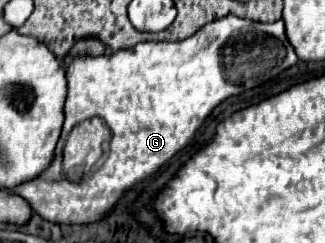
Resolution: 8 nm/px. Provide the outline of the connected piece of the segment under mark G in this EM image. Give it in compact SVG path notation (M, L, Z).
M226 16L222 20L210 22L200 28L194 36L180 42L140 42L130 50L118 50L104 56L80 56L70 66L66 66L68 76L68 98L66 98L66 122L62 128L60 140L66 140L68 132L82 120L100 116L112 130L112 152L98 172L82 182L70 182L62 172L62 152L56 150L54 164L42 172L36 180L24 182L16 188L16 194L28 200L32 210L48 222L58 224L94 224L108 216L108 212L118 204L128 188L142 182L144 178L156 174L174 154L186 148L194 134L200 130L202 122L210 112L222 104L226 98L242 94L266 74L276 78L280 72L288 70L298 62L298 56L292 44L286 38L284 22L274 24L242 20L238 16Z

